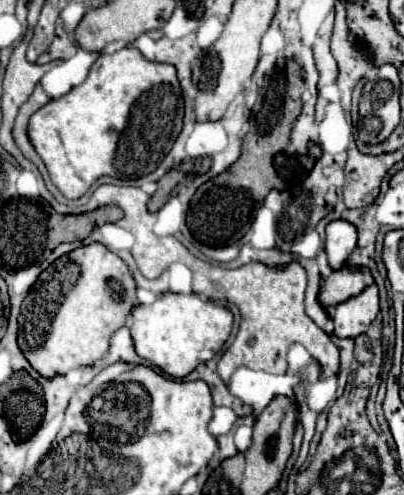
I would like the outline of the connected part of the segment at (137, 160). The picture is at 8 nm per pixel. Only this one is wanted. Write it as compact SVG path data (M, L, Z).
M126 45L116 53L100 53L82 85L40 107L30 117L28 135L36 147L36 153L48 167L52 183L62 191L66 199L78 199L102 175L118 179L138 179L156 171L182 131L182 117L184 103L176 67L170 63L150 61L136 47Z

